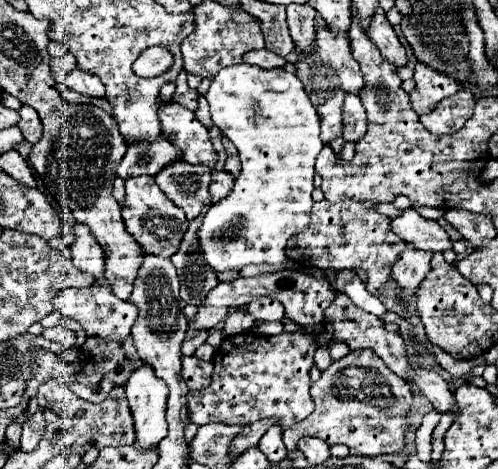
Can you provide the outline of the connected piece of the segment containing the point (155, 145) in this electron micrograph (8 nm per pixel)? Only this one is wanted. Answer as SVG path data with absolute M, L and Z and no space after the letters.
M160 133L160 139L146 141L140 139L136 143L126 141L128 151L124 159L118 165L118 175L122 179L138 177L138 175L156 175L160 173L168 163L176 163L176 159L182 159L178 147L172 147L168 139L164 139L164 133Z

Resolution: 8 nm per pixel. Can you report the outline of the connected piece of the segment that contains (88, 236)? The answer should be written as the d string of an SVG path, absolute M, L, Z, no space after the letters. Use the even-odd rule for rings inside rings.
M74 223L72 227L72 259L74 265L90 275L94 275L96 279L104 277L104 251L102 247L96 243L94 235L88 231L88 227L84 227L82 223Z

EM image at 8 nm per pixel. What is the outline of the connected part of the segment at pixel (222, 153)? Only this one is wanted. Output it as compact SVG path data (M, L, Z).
M213 125L209 129L209 136L210 140L213 141L214 149L216 150L218 155L218 163L216 163L216 167L218 167L218 169L224 169L224 161L226 161L226 151L222 144L223 134L220 129L218 129L218 127Z

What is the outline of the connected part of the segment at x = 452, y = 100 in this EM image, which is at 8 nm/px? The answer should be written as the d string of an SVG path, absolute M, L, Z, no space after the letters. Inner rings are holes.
M460 89L456 95L442 99L434 111L422 115L420 121L434 135L452 135L464 127L468 117L472 117L474 105L476 101L470 91Z

